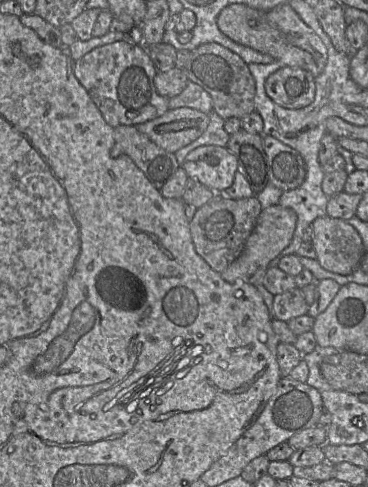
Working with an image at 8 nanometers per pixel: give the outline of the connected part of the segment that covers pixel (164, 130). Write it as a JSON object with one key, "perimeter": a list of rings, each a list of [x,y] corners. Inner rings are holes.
{"perimeter":[[[182,107],[177,109],[169,109],[164,115],[142,124],[122,125],[122,126],[135,126],[140,133],[148,137],[152,142],[154,142],[160,148],[166,150],[167,152],[175,154],[178,150],[188,146],[193,141],[195,141],[198,137],[200,137],[206,130],[208,123],[209,123],[208,114],[205,114],[196,109]]]}

